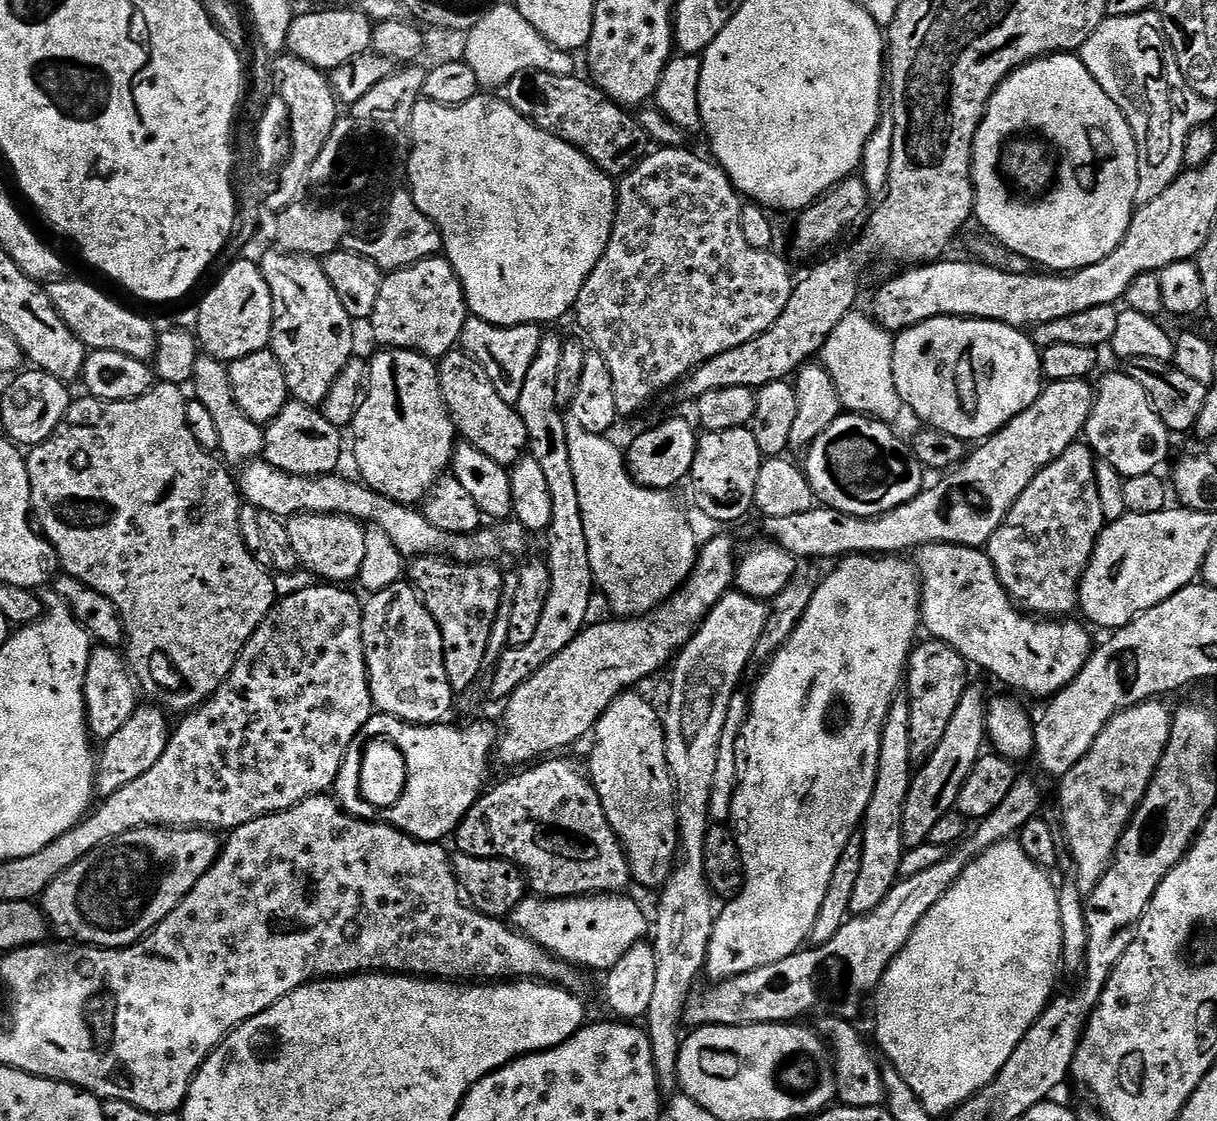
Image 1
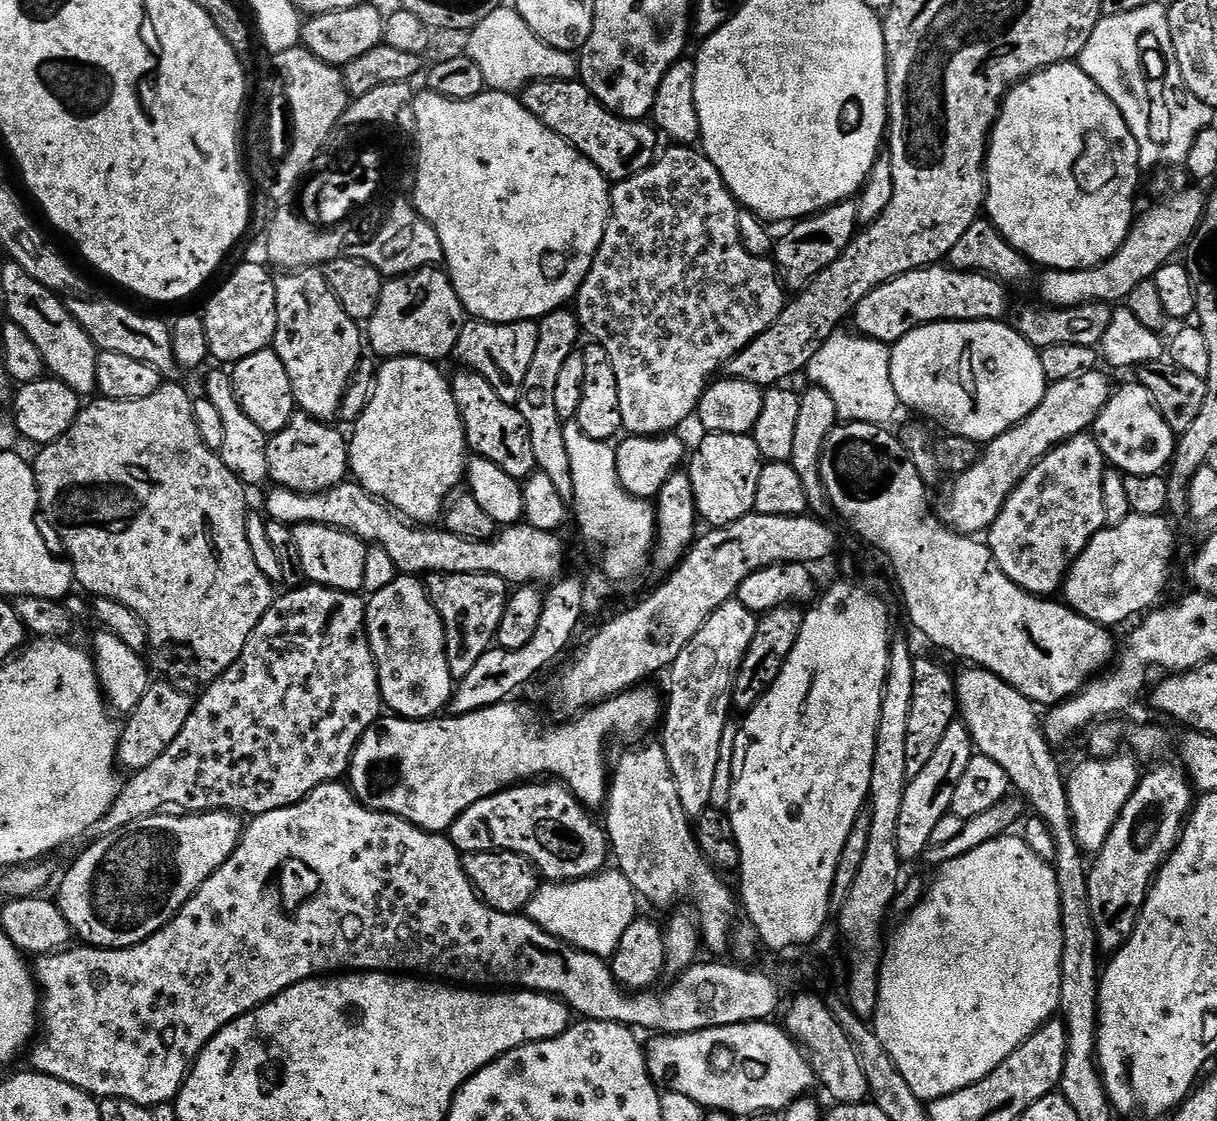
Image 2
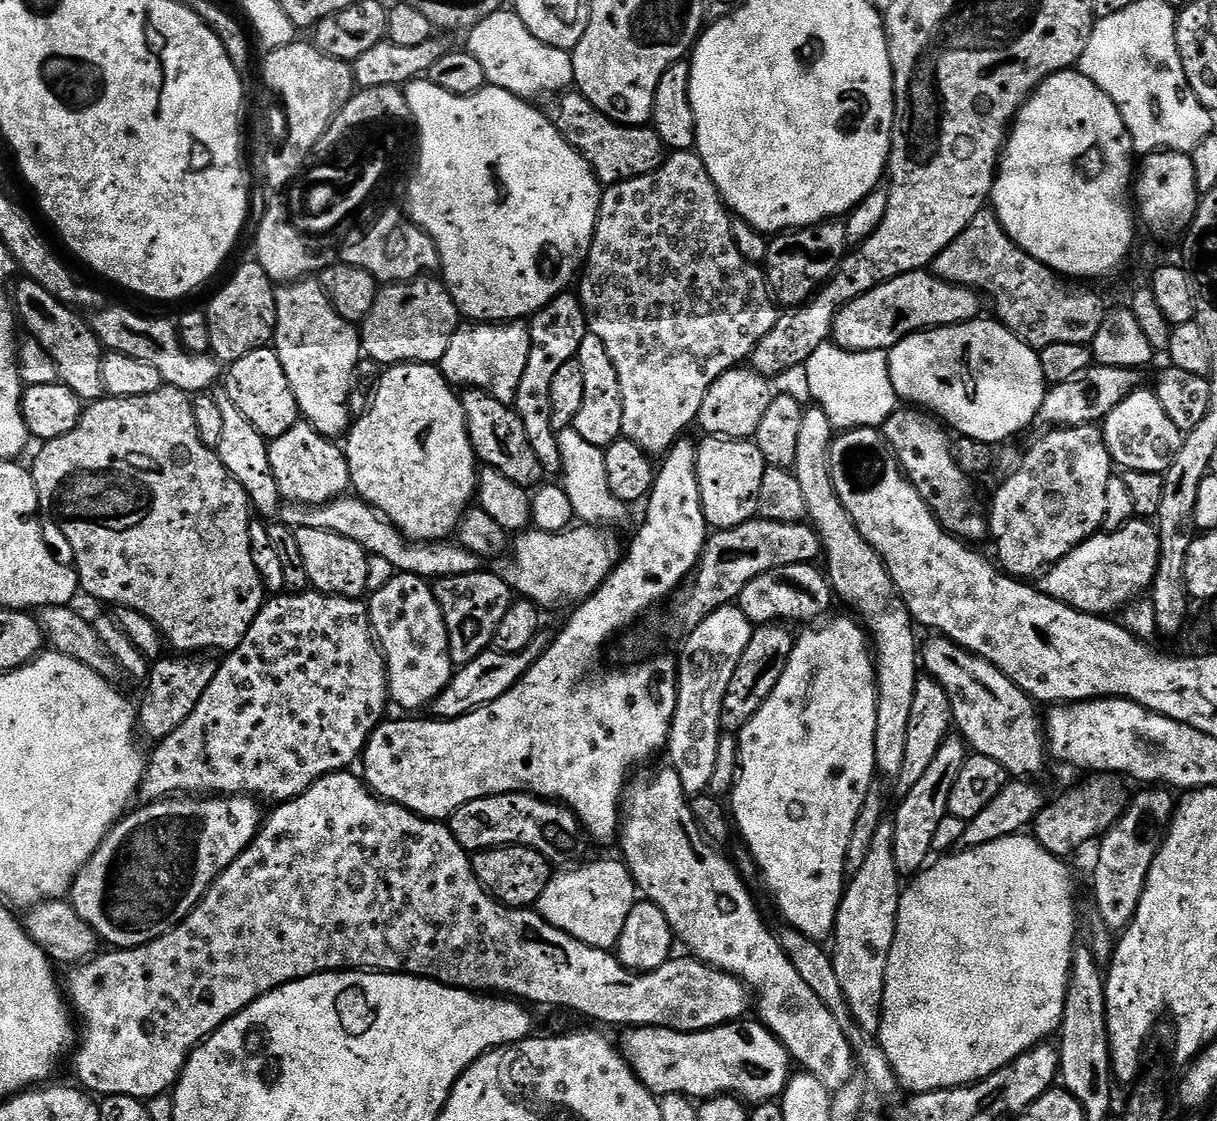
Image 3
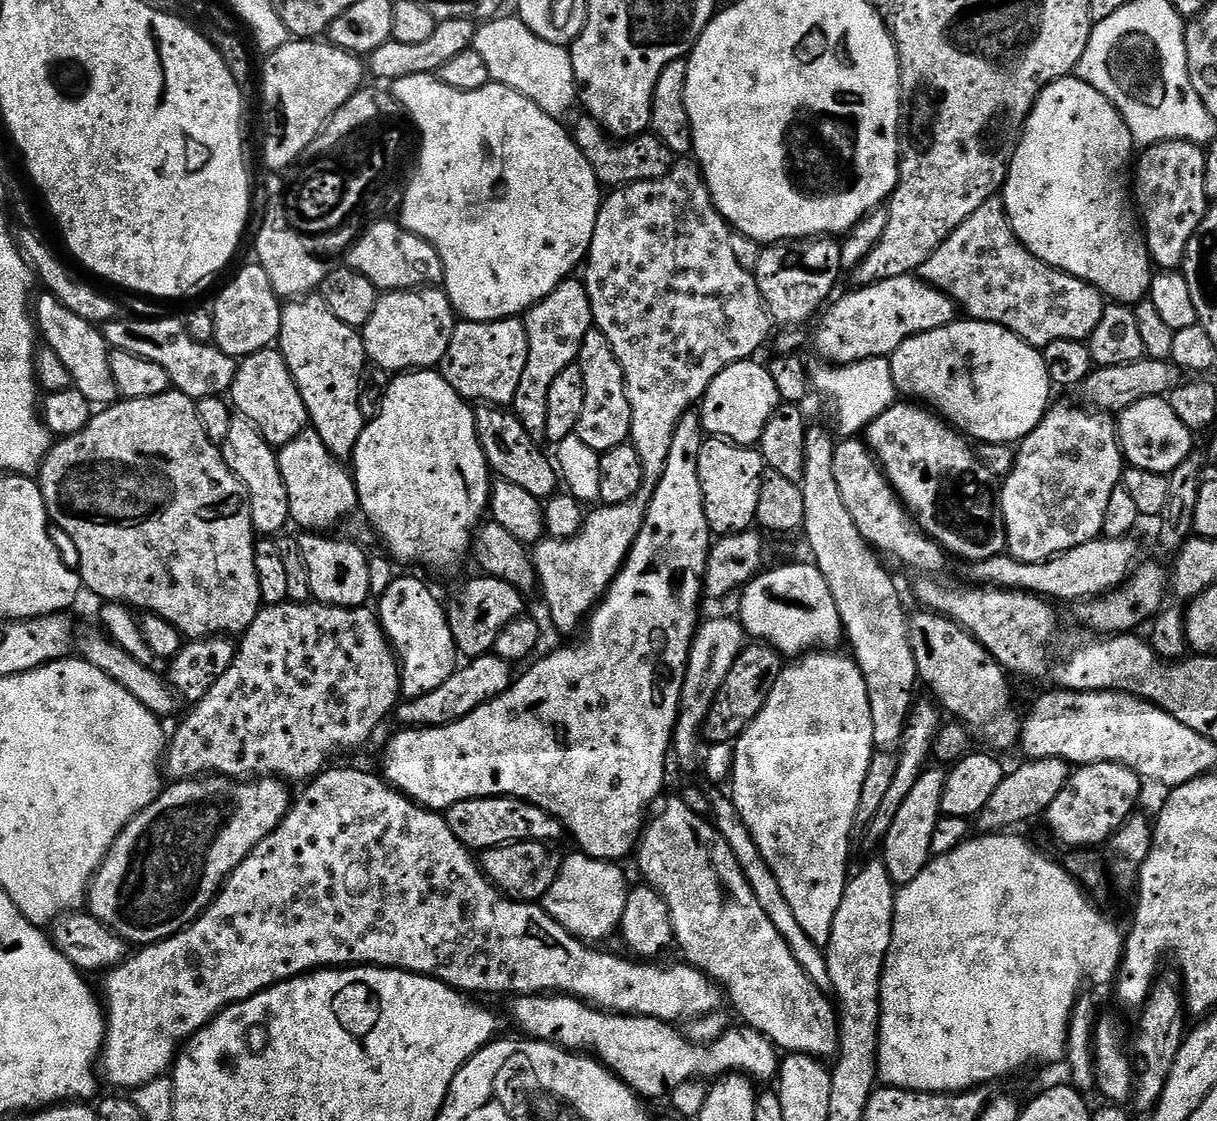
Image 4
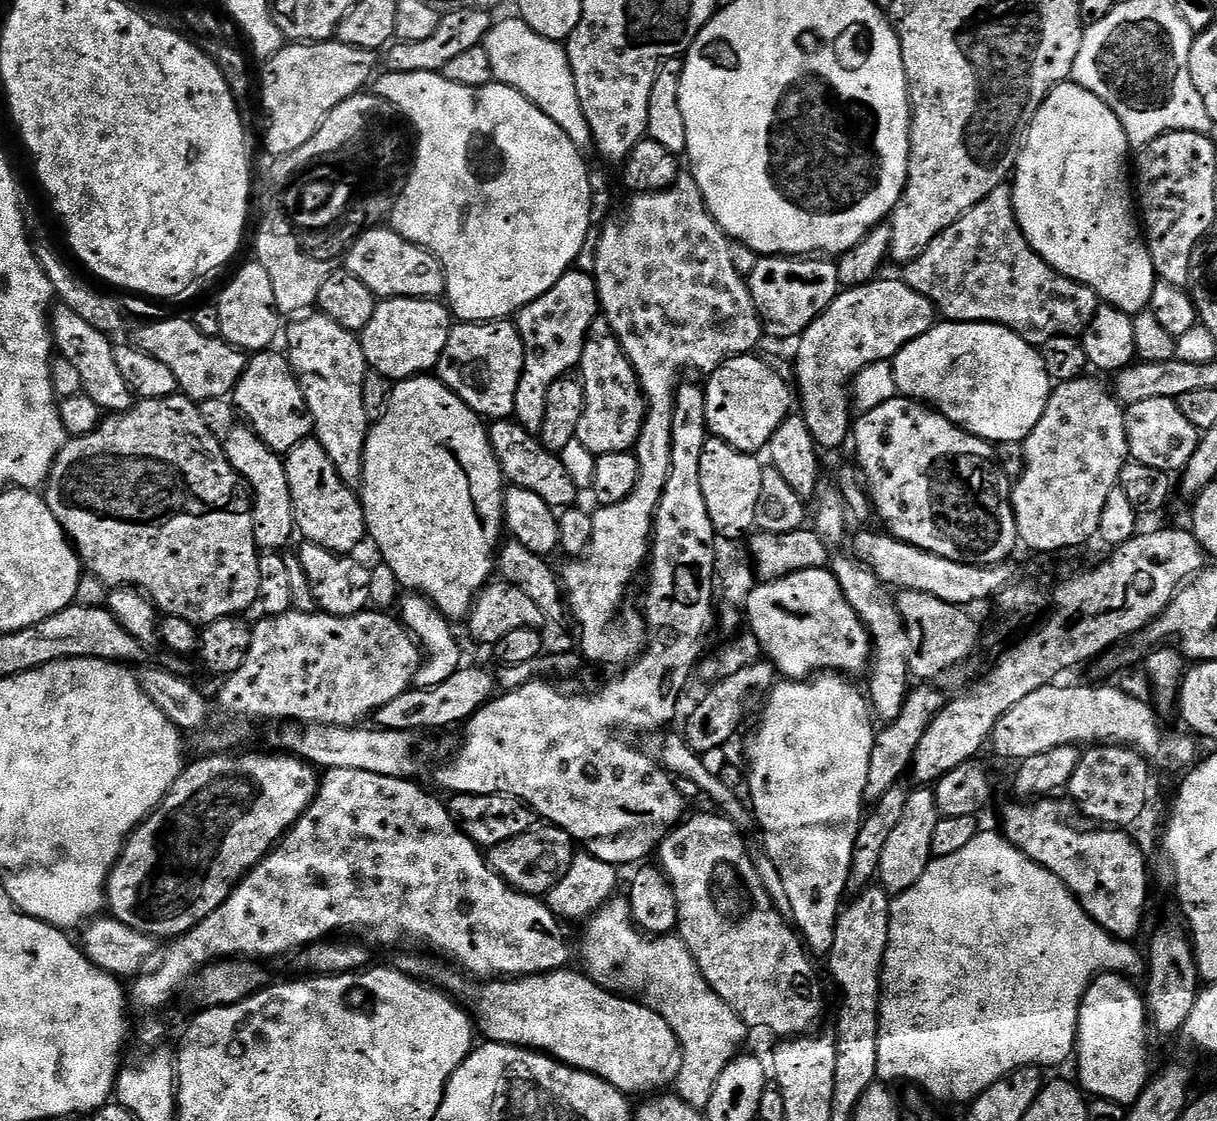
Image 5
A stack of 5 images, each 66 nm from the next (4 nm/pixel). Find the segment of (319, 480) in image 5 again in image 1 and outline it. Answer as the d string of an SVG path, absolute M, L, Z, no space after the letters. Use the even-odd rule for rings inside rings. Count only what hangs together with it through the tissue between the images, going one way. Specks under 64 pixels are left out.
M289 399L288 404L264 428L263 460L283 472L295 476L326 476L337 471L344 452L341 429L324 417L319 407Z

